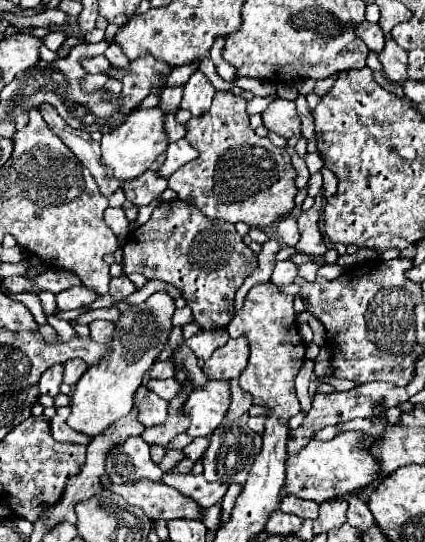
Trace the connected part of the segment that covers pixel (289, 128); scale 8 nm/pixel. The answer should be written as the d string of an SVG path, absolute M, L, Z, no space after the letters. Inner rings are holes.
M275 99L275 101L269 103L269 107L263 111L261 117L263 117L263 125L271 133L283 135L287 139L299 133L301 121L299 121L299 115L297 115L297 109L295 109L293 101Z

